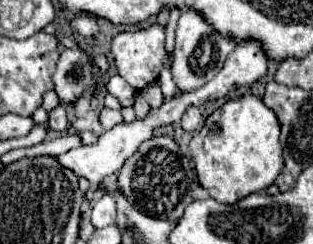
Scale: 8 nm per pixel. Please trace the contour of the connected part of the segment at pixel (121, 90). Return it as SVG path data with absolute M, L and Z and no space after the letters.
M114 75L114 77L108 81L106 89L108 89L110 95L114 95L114 97L122 103L122 107L134 105L134 101L136 101L136 97L138 97L138 91L132 89L120 75Z

